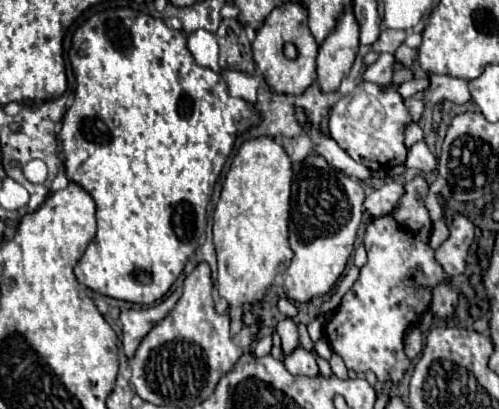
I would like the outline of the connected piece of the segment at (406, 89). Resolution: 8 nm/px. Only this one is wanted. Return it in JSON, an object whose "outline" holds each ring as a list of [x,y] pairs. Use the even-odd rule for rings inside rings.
{"outline":[[[424,77],[424,79],[414,79],[414,81],[408,81],[408,83],[402,83],[398,89],[400,89],[402,97],[408,99],[408,97],[420,93],[422,89],[428,89],[428,85],[430,85],[430,79]]]}

